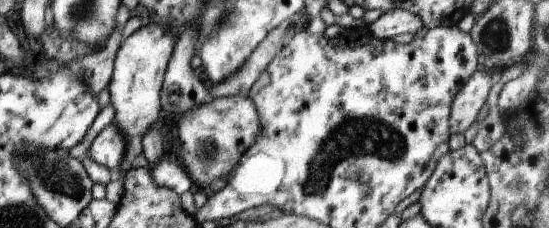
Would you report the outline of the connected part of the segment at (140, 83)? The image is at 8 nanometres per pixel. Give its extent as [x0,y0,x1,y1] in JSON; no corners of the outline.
[107,23,175,175]

